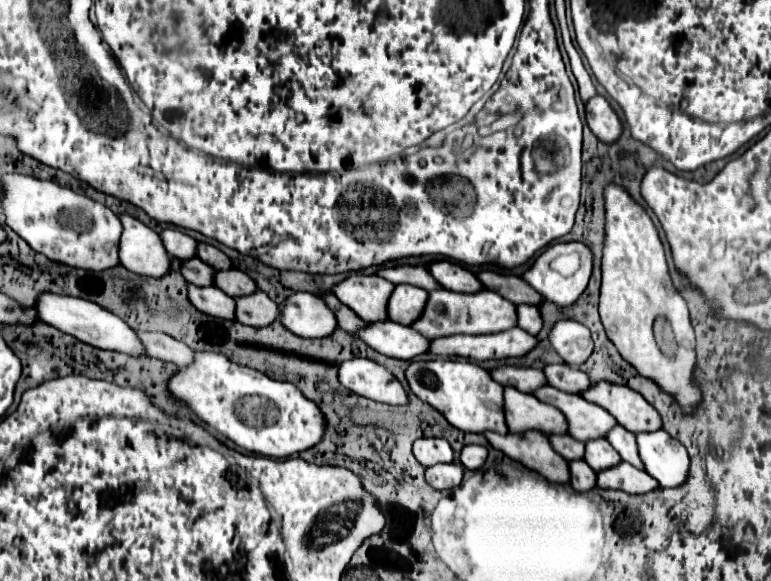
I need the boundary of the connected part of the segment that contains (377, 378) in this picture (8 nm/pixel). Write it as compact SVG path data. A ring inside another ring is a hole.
M352 358L338 364L338 382L354 394L384 402L406 404L408 396L402 384L380 364L368 358Z

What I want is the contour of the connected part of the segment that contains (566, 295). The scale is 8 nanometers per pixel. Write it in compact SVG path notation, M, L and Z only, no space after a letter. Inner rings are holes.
M566 242L566 244L552 244L552 246L548 246L546 252L542 252L534 260L534 264L522 274L522 280L528 282L544 300L554 302L558 306L570 306L586 290L590 274L592 274L592 254L590 254L590 250L584 244L580 244L580 242ZM560 256L572 256L572 260L576 260L574 266L572 266L572 274L564 276L564 274L560 274L560 272L556 272L552 268L552 262L556 258L560 258Z

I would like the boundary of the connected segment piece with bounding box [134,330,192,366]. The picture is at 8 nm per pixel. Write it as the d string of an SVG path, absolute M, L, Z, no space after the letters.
M134 330L138 340L142 342L144 350L148 356L172 362L176 366L186 366L192 360L192 350L180 342L174 340L172 336L164 334L164 332L144 332L144 330Z

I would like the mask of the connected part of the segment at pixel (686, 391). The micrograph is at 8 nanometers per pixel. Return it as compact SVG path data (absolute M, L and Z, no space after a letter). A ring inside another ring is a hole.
M610 182L604 188L606 226L604 226L604 248L602 248L602 288L600 288L600 318L608 338L620 350L620 354L646 378L654 380L666 392L672 392L680 402L682 410L694 408L700 402L700 390L692 384L692 370L696 362L694 354L694 330L688 318L688 304L674 288L666 252L660 242L660 234L648 216L646 208L640 206L626 188ZM662 314L674 328L678 352L666 356L656 346L652 324Z

